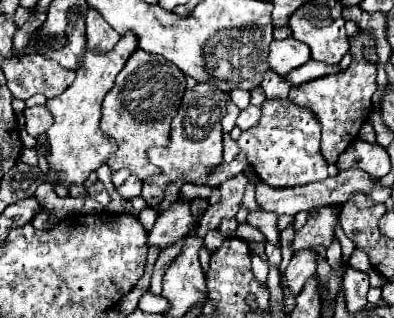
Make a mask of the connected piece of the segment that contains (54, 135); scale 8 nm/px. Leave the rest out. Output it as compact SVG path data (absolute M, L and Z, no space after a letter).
M127 33L121 37L121 41L115 45L111 53L99 55L99 53L87 53L83 69L77 71L75 81L57 97L47 99L47 109L53 115L53 125L45 131L45 145L37 139L37 151L47 159L49 171L57 173L57 185L71 187L71 185L83 185L87 177L97 171L117 147L101 133L99 119L101 119L101 103L105 93L113 87L115 77L119 69L125 65L129 55L137 49L137 39L133 33Z

